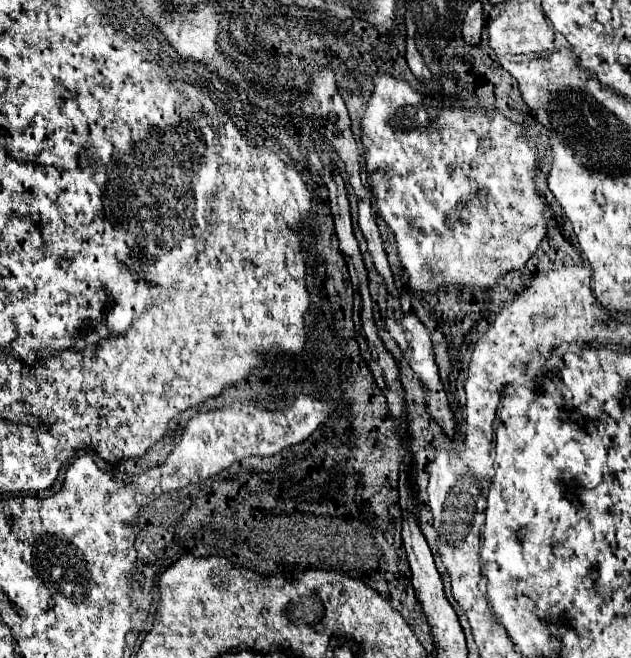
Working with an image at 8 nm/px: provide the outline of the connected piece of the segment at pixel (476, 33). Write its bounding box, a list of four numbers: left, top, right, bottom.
[462,2,482,44]

